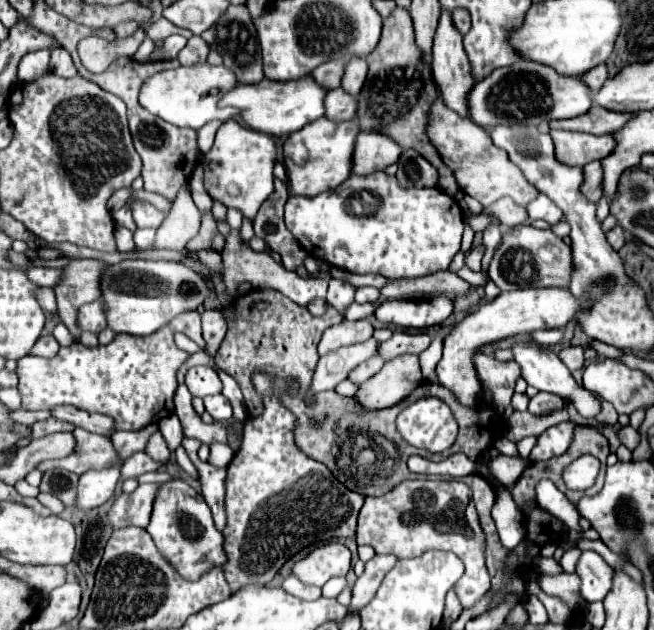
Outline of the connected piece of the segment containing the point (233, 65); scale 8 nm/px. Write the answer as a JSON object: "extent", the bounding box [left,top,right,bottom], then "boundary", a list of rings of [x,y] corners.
{"extent":[202,5,264,83],"boundary":[[[230,5],[226,13],[206,33],[202,33],[202,39],[210,45],[210,49],[224,55],[226,67],[238,77],[240,83],[258,83],[264,79],[260,43],[252,25],[252,17],[244,5]]]}

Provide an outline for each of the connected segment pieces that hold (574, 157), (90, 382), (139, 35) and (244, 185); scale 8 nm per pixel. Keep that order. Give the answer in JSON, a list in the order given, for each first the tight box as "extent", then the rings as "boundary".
[{"extent":[550,131,616,167],"boundary":[[[550,131],[554,141],[554,155],[566,165],[584,167],[590,161],[598,161],[612,153],[616,141],[610,135],[590,135],[572,131]]]},{"extent":[18,327,188,431],"boundary":[[[162,327],[148,337],[122,333],[106,347],[90,349],[82,343],[74,343],[72,347],[62,347],[52,359],[28,355],[18,359],[22,409],[34,411],[36,397],[46,397],[46,409],[50,403],[70,403],[84,411],[98,411],[114,417],[116,431],[137,431],[174,413],[172,397],[178,387],[176,373],[186,359],[188,353],[176,347],[170,327]]]},{"extent":[78,29,144,73],"boundary":[[[136,29],[130,37],[116,37],[114,41],[106,41],[102,37],[84,37],[78,43],[78,55],[82,59],[82,65],[90,73],[102,73],[118,57],[132,57],[138,51],[144,37],[144,29]]]},{"extent":[204,121,276,221],"boundary":[[[226,121],[218,133],[212,149],[204,155],[204,187],[206,193],[226,205],[228,209],[238,209],[242,217],[254,221],[260,205],[274,191],[274,161],[276,161],[276,145],[274,141],[260,131],[242,127],[236,121]]]}]

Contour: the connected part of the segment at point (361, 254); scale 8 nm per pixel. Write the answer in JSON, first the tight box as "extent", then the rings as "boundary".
{"extent":[284,171,464,279],"boundary":[[[376,171],[366,177],[352,175],[338,189],[312,199],[290,197],[284,223],[304,251],[332,267],[402,279],[448,269],[460,251],[464,213],[452,197],[436,187],[404,189],[394,175]]]}

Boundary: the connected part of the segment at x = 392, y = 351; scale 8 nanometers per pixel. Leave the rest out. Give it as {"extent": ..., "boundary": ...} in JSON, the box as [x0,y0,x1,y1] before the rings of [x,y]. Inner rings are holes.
{"extent":[378,333,430,361],"boundary":[[[394,333],[388,341],[378,343],[378,353],[384,361],[392,361],[394,357],[414,353],[420,355],[430,345],[428,335],[408,335],[408,333]]]}

